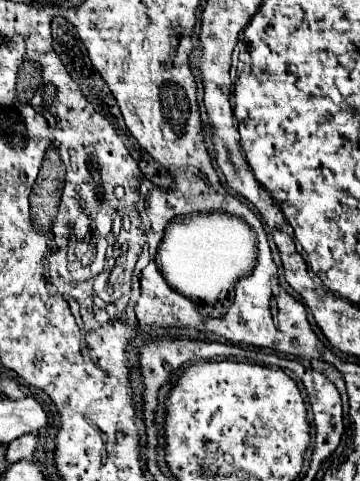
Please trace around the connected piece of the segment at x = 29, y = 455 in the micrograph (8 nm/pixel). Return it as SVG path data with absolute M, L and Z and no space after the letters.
M26 434L22 438L16 438L14 442L8 444L8 450L6 450L6 460L12 464L12 462L18 462L18 460L32 460L36 450L40 446L40 440L36 434Z

